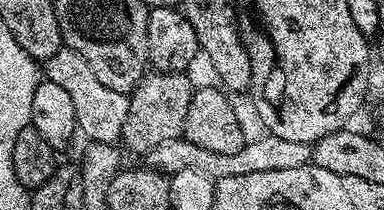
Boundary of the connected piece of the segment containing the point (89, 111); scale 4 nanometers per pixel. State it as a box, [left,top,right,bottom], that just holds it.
[43,48,129,143]

